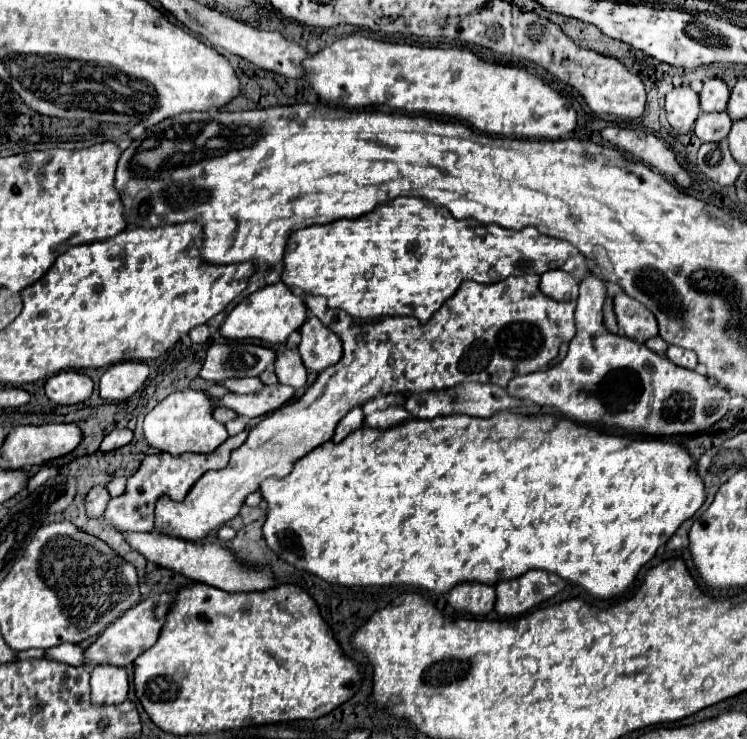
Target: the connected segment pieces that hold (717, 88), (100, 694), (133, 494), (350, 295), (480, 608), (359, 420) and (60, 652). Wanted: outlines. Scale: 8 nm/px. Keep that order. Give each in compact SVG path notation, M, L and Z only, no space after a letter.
M720 78L708 80L700 92L702 112L724 112L728 98L730 98L730 90Z
M96 666L90 678L92 688L92 704L96 706L112 706L122 704L128 694L128 674L118 666Z
M240 432L236 436L230 436L216 452L210 454L196 454L196 456L170 456L170 454L148 454L142 462L140 468L128 478L124 496L116 496L108 502L108 508L104 512L104 518L116 528L118 532L150 532L154 526L154 502L162 496L168 494L172 500L184 500L188 490L194 486L194 482L208 470L218 470L224 468L230 460L232 450L242 446L246 440L246 432Z
M394 198L392 202L376 206L372 212L354 220L336 220L332 224L310 226L296 230L286 244L282 282L288 288L298 288L302 294L324 296L330 308L348 312L356 320L370 320L378 316L414 316L426 322L458 288L462 280L482 284L500 282L516 274L544 274L548 270L566 270L576 280L586 272L586 258L568 242L540 234L528 226L522 232L500 228L498 224L480 224L476 220L456 220L446 208L438 208L422 198Z
M458 584L448 594L448 604L476 616L484 616L494 608L496 592L490 584Z
M354 408L352 412L348 412L340 422L338 422L338 434L334 434L334 442L344 440L344 436L348 436L350 432L358 430L364 426L364 412L362 408Z
M60 644L56 648L48 648L44 658L56 660L56 662L66 662L70 666L82 664L82 648L76 644Z

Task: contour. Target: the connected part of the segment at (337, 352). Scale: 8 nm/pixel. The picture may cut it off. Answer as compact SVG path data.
M316 316L304 322L300 334L302 340L298 344L298 350L308 370L322 372L342 358L340 338L330 328L326 328Z

